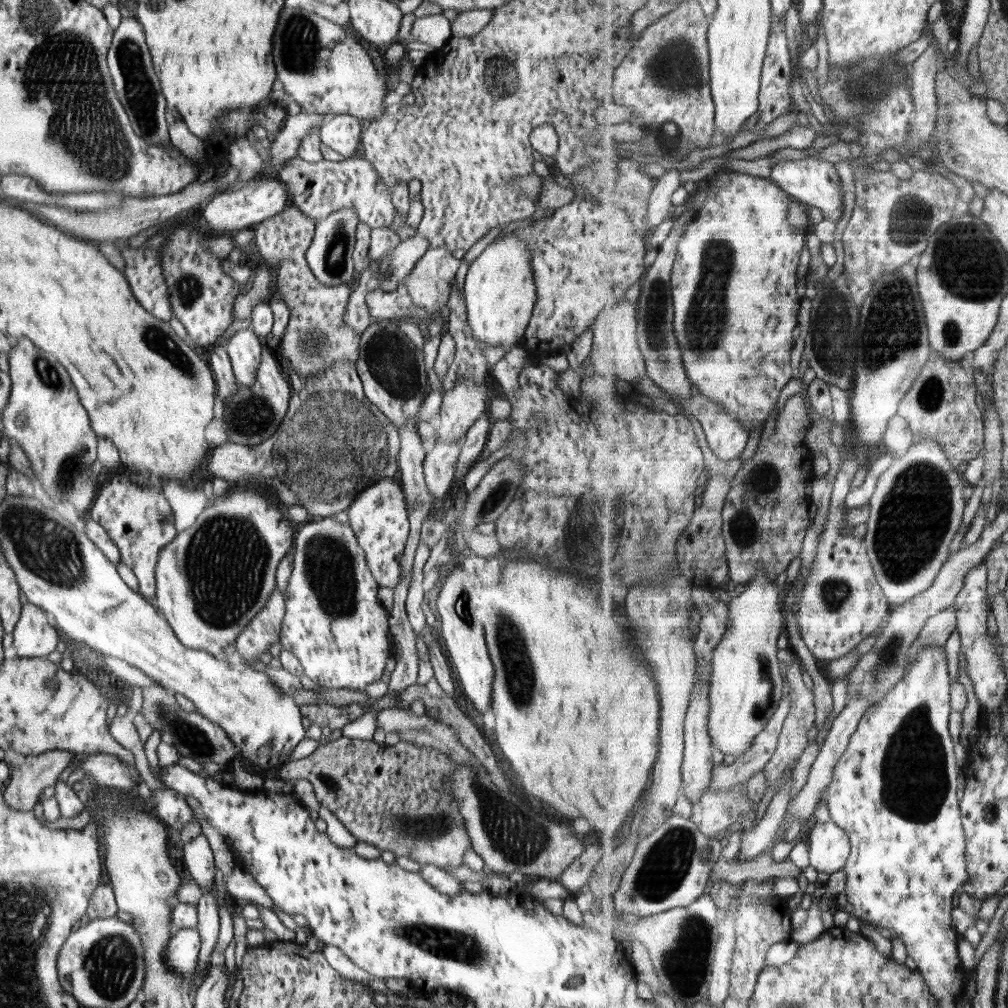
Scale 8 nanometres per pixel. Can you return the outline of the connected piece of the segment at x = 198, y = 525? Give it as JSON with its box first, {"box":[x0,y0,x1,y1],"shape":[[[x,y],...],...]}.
{"box":[155,485,298,657],"shape":[[[239,485],[236,490],[230,491],[230,494],[228,490],[224,495],[216,497],[214,504],[208,504],[198,515],[198,519],[194,524],[187,530],[178,533],[174,540],[172,540],[172,543],[167,544],[159,553],[157,566],[155,567],[155,605],[163,617],[167,619],[167,623],[170,625],[170,628],[174,630],[176,638],[178,638],[186,648],[204,650],[208,652],[208,655],[221,657],[226,646],[230,643],[235,644],[238,633],[248,625],[248,621],[252,620],[252,617],[260,612],[260,609],[264,609],[269,595],[275,590],[276,568],[282,557],[293,547],[293,538],[295,537],[297,528],[298,525],[288,520],[284,507],[277,503],[264,488],[257,488],[253,485]]]}

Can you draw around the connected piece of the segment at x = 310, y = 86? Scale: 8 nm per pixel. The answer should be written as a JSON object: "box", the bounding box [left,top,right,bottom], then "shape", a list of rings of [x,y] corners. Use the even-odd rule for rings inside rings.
{"box":[271,8,392,122],"shape":[[[288,8],[280,11],[280,19],[274,32],[271,56],[275,64],[276,79],[284,85],[284,97],[294,99],[300,105],[301,112],[324,115],[350,114],[362,122],[366,119],[381,120],[386,107],[383,100],[392,88],[390,80],[383,75],[378,77],[372,58],[368,55],[367,46],[362,46],[351,39],[338,24],[317,15],[314,11],[302,8]]]}

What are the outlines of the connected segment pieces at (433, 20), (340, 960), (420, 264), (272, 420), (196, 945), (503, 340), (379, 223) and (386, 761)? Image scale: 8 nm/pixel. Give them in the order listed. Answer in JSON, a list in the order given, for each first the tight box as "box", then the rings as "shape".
[{"box":[410,14,451,49],"shape":[[[442,14],[416,17],[410,39],[440,49],[451,37],[451,22]]]},{"box":[323,945,386,992],"shape":[[[324,945],[323,956],[329,962],[330,966],[337,970],[343,977],[356,981],[357,983],[366,985],[374,992],[380,990],[384,992],[386,985],[383,980],[374,978],[372,974],[368,974],[366,970],[356,966],[337,946]]]},{"box":[405,246,460,320],"shape":[[[444,246],[429,248],[406,276],[405,290],[414,306],[426,312],[428,320],[447,306],[460,262]]]},{"box":[224,346,291,447],"shape":[[[264,346],[254,384],[252,386],[238,384],[238,392],[224,402],[224,422],[230,442],[251,447],[268,440],[276,432],[278,424],[288,412],[291,397],[290,384],[284,379],[281,367],[276,353]]]},{"box":[164,926,201,977],"shape":[[[197,926],[177,930],[168,940],[164,960],[174,973],[182,977],[195,976],[200,946],[201,938]]]},{"box":[463,234,536,349],"shape":[[[512,234],[495,239],[469,264],[463,290],[468,325],[478,342],[505,349],[522,341],[536,305],[530,248]]]},{"box":[278,155,396,236],"shape":[[[364,155],[341,161],[323,158],[317,163],[309,163],[296,156],[282,163],[278,178],[287,185],[289,202],[311,218],[325,218],[338,210],[350,208],[358,214],[360,223],[366,223],[371,230],[379,229],[383,236],[394,221],[396,208],[392,204],[389,187],[378,177],[378,171]]]},{"box":[275,735,472,872],"shape":[[[336,735],[333,741],[315,746],[315,751],[308,757],[289,760],[283,764],[277,769],[275,776],[292,783],[298,778],[309,780],[313,784],[319,803],[327,807],[344,824],[357,842],[374,844],[381,851],[390,850],[396,857],[407,856],[422,865],[434,864],[452,872],[454,867],[464,864],[463,855],[472,848],[464,826],[464,818],[452,792],[452,769],[456,769],[453,758],[442,754],[433,746],[418,746],[402,740],[392,746],[379,745],[374,740],[358,740]]]}]

